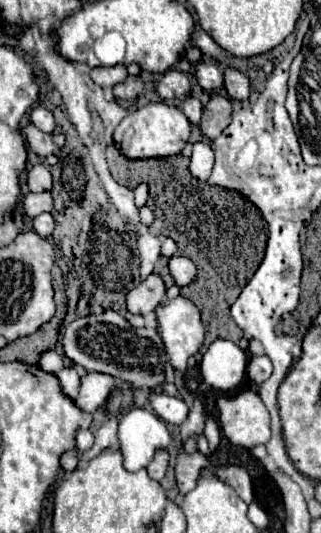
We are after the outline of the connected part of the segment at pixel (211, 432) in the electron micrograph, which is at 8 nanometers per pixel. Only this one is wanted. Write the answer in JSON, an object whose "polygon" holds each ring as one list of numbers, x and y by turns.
{"polygon":[[209,417,207,421,205,421,205,437,207,437,207,441,209,441,209,447,211,447,211,453,217,449,217,445,219,445,219,437,221,437,221,433,219,433,219,425,215,423,215,419,213,417]]}

